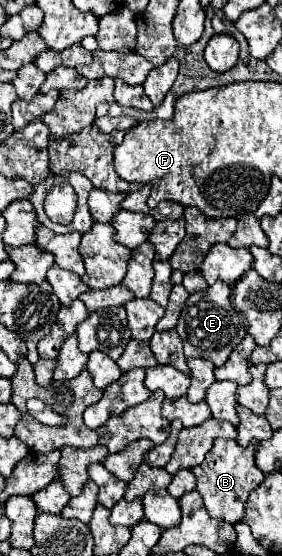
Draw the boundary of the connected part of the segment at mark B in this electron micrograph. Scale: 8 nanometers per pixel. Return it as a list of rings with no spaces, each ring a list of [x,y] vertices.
[[[217,438],[213,440],[213,448],[209,450],[203,464],[193,468],[193,474],[197,476],[197,492],[203,496],[205,508],[211,518],[219,518],[229,524],[235,524],[243,518],[245,498],[265,478],[265,474],[253,462],[255,448],[257,448],[257,442],[251,442],[249,446],[239,446],[235,440]]]

